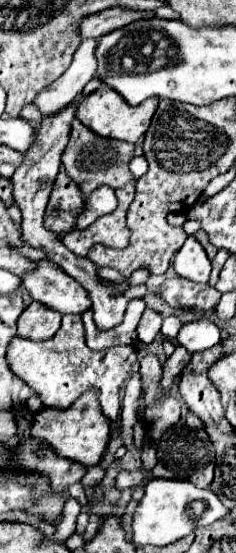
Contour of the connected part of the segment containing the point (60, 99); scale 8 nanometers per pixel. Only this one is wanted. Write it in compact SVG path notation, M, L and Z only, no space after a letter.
M93 39L81 41L81 46L73 54L71 66L65 70L61 78L57 78L51 86L41 90L33 104L41 112L43 118L61 112L65 106L75 102L83 90L83 86L95 76L97 62L95 62L95 49L97 43Z

